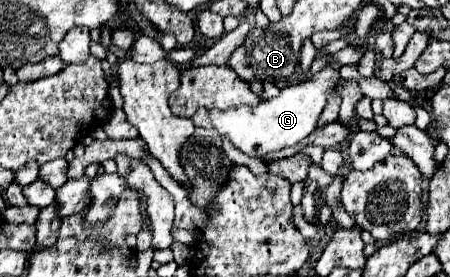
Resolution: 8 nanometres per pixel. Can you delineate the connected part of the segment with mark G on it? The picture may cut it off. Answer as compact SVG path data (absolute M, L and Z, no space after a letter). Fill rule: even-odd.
M327 63L311 79L283 87L281 93L269 101L261 101L255 107L243 105L229 111L209 111L209 117L213 121L213 127L219 131L219 135L227 135L237 149L241 149L251 157L261 157L271 151L291 147L299 143L303 137L307 137L317 127L317 121L327 105L327 99L339 87L341 87L339 69Z

